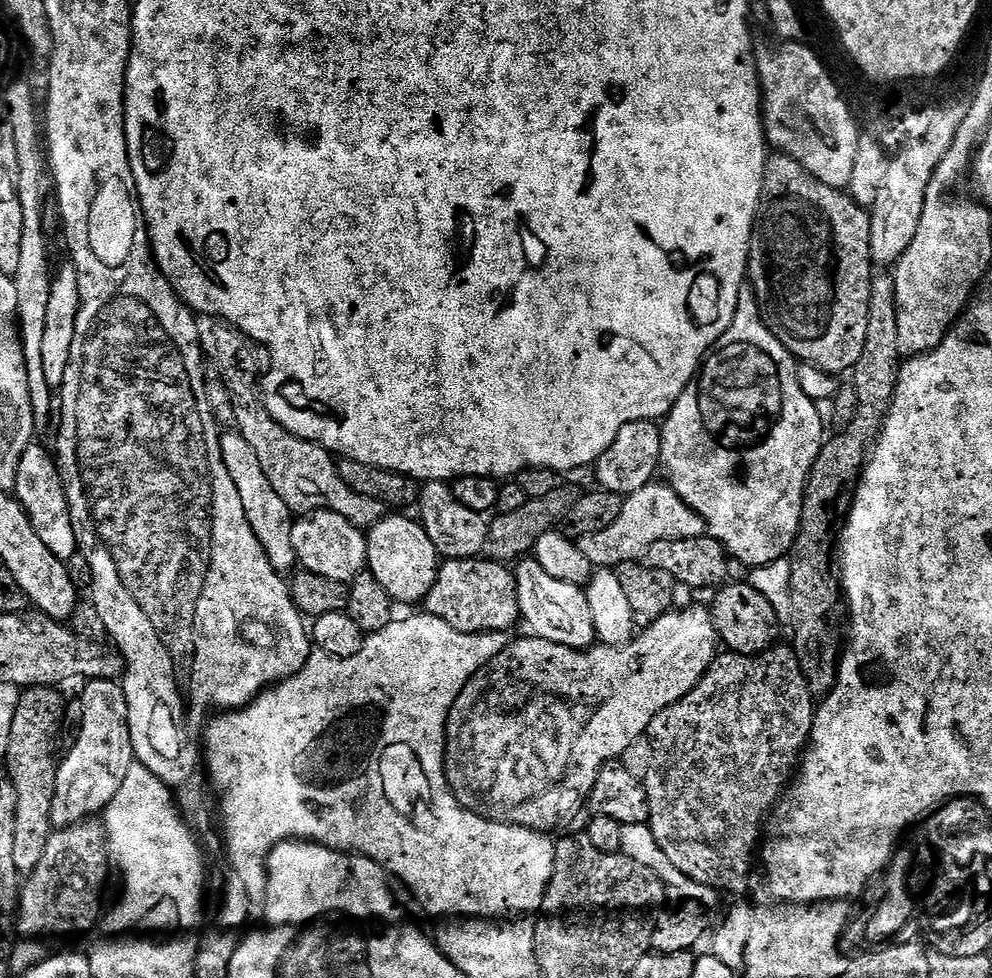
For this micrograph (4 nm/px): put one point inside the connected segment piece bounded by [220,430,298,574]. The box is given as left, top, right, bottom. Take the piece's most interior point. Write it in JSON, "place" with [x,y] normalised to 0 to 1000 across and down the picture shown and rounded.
{"place":[272,530]}

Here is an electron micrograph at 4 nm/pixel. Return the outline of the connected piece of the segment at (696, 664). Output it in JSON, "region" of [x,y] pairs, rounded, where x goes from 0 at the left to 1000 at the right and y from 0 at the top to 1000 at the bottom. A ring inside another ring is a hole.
{"region":[[[697,620],[686,622],[665,630],[658,638],[652,639],[640,652],[632,658],[607,658],[587,664],[567,661],[560,667],[552,667],[552,679],[548,675],[540,675],[536,683],[544,683],[544,691],[536,691],[536,695],[550,697],[555,707],[566,713],[575,713],[586,716],[591,721],[596,721],[597,716],[609,716],[605,725],[598,727],[593,734],[593,741],[587,746],[583,755],[583,763],[579,763],[577,782],[573,789],[550,812],[538,816],[534,820],[526,820],[526,824],[511,827],[510,838],[514,843],[522,843],[539,851],[559,852],[559,847],[569,847],[577,843],[585,834],[585,829],[590,829],[593,814],[599,808],[599,800],[603,800],[603,791],[609,781],[616,777],[625,777],[628,769],[640,756],[650,752],[653,743],[659,738],[662,725],[679,722],[714,687],[714,682],[722,676],[724,670],[724,639],[719,627],[710,622]]]}

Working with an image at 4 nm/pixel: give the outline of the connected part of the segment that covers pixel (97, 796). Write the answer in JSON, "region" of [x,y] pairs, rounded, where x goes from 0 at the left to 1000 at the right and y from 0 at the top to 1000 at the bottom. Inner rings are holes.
{"region":[[[90,695],[84,700],[85,733],[77,762],[69,774],[59,778],[57,808],[54,811],[52,842],[56,847],[69,847],[90,836],[97,836],[123,808],[127,787],[135,779],[133,756],[129,741],[129,722],[124,702],[116,695]]]}

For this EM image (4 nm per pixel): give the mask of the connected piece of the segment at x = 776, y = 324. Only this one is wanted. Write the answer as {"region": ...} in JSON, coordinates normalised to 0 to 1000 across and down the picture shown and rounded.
{"region":[[[775,158],[774,169],[770,175],[770,202],[766,206],[764,232],[760,238],[758,261],[754,264],[753,285],[766,309],[766,318],[770,320],[770,330],[786,347],[788,354],[792,354],[792,358],[798,360],[803,369],[820,372],[840,382],[848,382],[847,380],[858,381],[863,375],[865,366],[869,366],[869,358],[873,354],[873,337],[877,337],[877,297],[881,285],[881,271],[877,260],[878,226],[876,214],[859,203],[854,195],[833,190],[833,186],[829,186],[821,178],[814,176],[798,160]]]}

